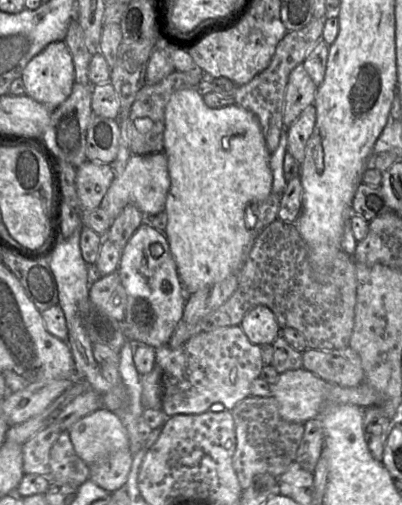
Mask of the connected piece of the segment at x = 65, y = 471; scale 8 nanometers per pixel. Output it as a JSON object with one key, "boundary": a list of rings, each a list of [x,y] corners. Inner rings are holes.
{"boundary":[[[62,431],[53,443],[49,456],[49,481],[80,486],[89,479],[89,465],[77,455],[69,431]]]}

